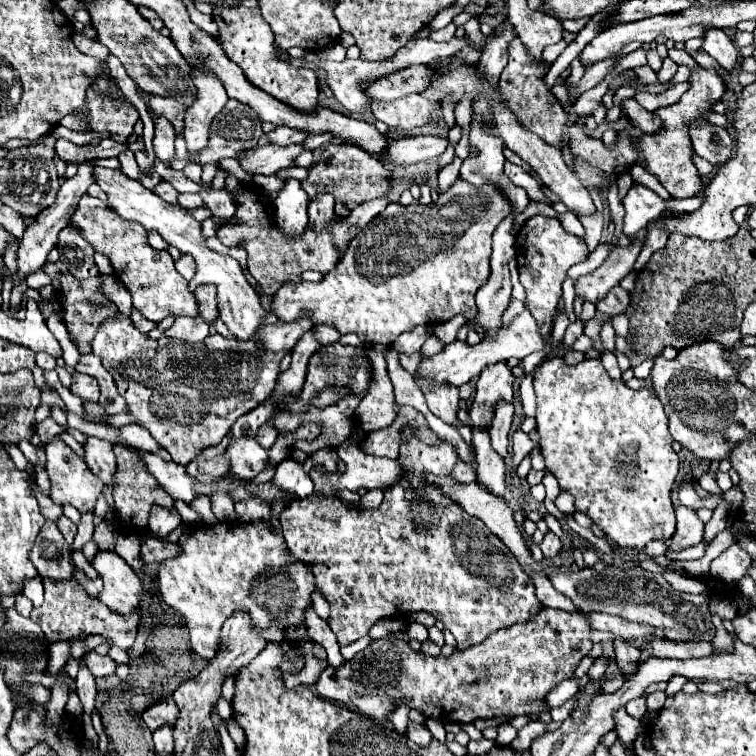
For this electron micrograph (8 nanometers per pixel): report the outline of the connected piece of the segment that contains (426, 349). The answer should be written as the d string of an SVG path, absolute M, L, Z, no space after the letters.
M429 337L429 339L423 343L423 347L421 347L421 355L423 355L423 357L429 357L429 355L439 353L441 349L443 349L443 345L439 343L439 339L437 339L437 337Z

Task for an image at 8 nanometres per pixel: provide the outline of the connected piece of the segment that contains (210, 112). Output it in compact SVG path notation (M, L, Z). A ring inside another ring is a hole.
M197 63L191 65L191 81L197 89L197 97L193 105L185 113L185 131L183 137L187 141L189 151L199 151L209 141L209 129L213 117L221 111L227 103L227 93L221 81L213 77L213 73L205 73L199 69Z

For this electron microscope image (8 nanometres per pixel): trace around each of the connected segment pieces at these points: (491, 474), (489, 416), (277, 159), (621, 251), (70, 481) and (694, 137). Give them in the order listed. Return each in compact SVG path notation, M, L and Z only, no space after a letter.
M475 429L473 431L473 447L477 451L477 463L479 463L479 483L491 491L493 495L503 495L507 481L507 465L497 455L497 451L489 445L489 429Z
M505 361L489 365L477 381L477 395L471 407L471 419L475 425L489 425L493 421L493 409L497 401L513 399L513 375Z
M263 145L263 147L253 147L247 149L245 153L237 155L237 161L241 169L255 177L255 175L275 175L279 169L293 167L293 159L305 151L303 145L289 145L289 147L279 147L279 145Z
M631 237L631 243L627 247L615 247L599 269L575 281L575 293L591 303L601 301L605 293L617 287L619 281L633 269L633 263L641 253L643 243L645 239L641 241L637 237Z
M53 439L45 447L45 453L47 453L47 473L51 479L51 499L59 505L69 503L79 513L93 513L97 497L103 491L103 481L97 475L93 475L91 469L85 465L85 461L79 455L75 455L75 451L61 439Z
M701 119L691 121L687 127L689 127L689 137L693 143L693 149L697 151L699 157L707 159L713 165L715 163L723 165L731 159L731 155L733 155L731 149L735 149L735 141L723 127L711 125Z

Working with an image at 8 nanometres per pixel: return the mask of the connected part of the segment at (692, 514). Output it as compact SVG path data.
M677 507L675 513L677 513L677 531L667 541L669 549L671 551L681 551L685 547L693 547L693 545L701 543L705 523L699 519L697 511L693 511L689 507Z

